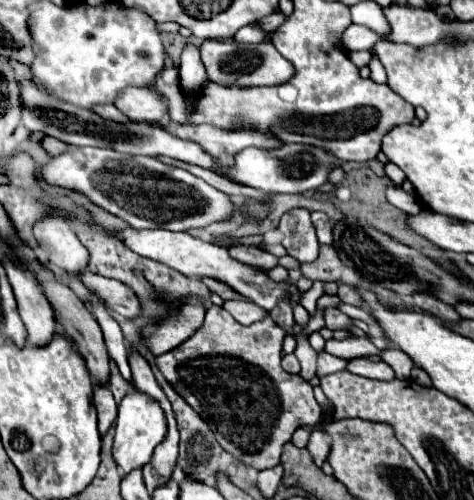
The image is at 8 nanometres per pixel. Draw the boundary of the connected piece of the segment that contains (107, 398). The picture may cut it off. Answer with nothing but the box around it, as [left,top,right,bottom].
[94,385,116,435]

